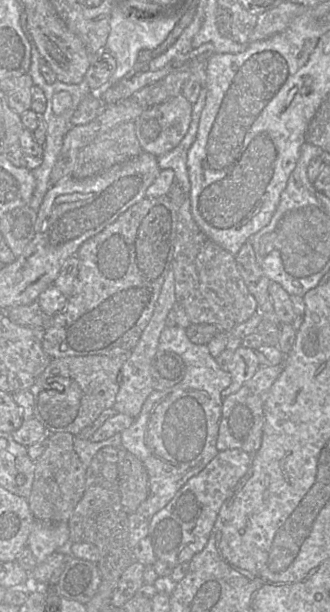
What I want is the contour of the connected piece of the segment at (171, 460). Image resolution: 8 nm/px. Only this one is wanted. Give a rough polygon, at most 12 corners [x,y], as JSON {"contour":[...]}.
{"contour":[[185,328],[158,349],[185,376],[154,390],[121,447],[148,473],[147,519],[218,454],[231,374]]}

